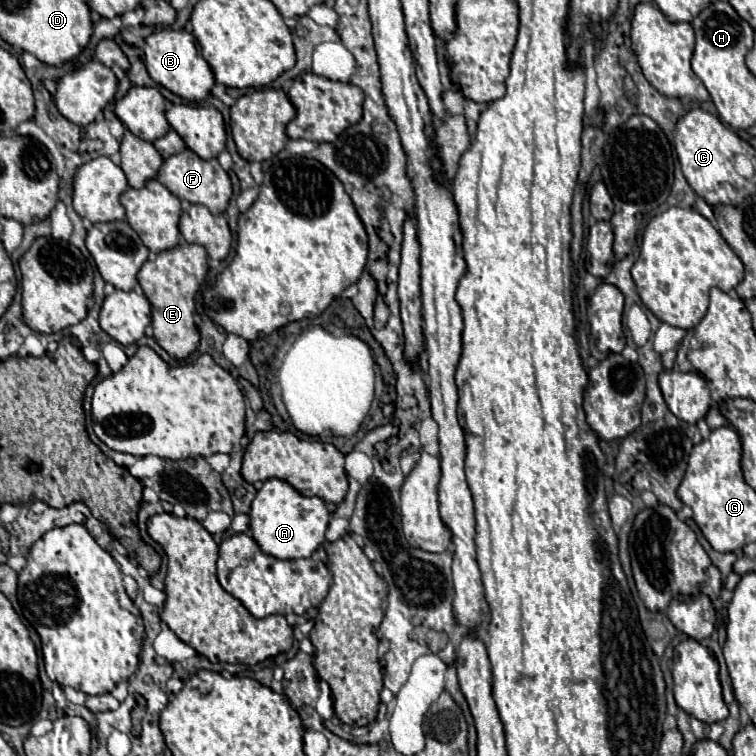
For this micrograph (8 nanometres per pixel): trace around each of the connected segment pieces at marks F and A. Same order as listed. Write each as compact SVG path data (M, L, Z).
M190 149L182 151L182 153L178 153L178 155L172 155L172 157L168 157L168 159L164 159L164 165L160 167L156 179L158 179L162 185L166 185L178 199L204 205L204 207L208 207L210 211L214 211L214 215L224 213L224 209L228 207L230 197L232 197L230 177L228 177L228 173L220 167L218 159L204 161L204 159L200 159L200 157L198 157L194 151L190 151Z
M282 479L264 481L250 509L250 531L266 555L278 559L310 557L322 543L330 521L326 501L320 497L304 497Z

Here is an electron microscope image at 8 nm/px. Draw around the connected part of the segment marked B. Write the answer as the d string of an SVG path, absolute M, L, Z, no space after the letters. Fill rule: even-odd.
M160 29L160 31L152 33L150 37L146 37L144 55L146 55L144 63L146 63L150 77L186 101L204 101L216 83L214 71L202 59L192 33L174 31L174 29Z

